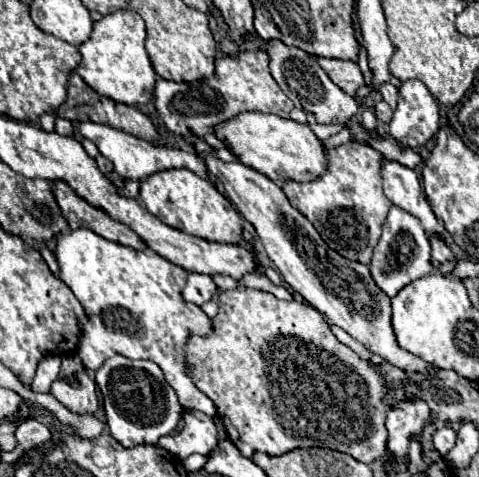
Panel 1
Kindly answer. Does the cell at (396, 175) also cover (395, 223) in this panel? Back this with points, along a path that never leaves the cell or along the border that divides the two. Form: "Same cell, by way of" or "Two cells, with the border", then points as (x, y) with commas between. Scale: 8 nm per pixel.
Two cells, with the border (393, 204), (402, 207), (402, 209), (417, 217), (422, 222), (422, 227), (428, 235)

